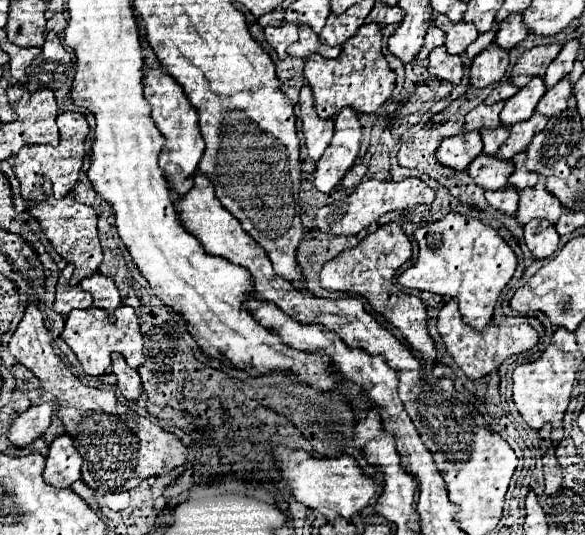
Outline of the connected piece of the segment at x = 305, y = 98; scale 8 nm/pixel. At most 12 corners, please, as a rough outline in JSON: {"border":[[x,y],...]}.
{"border":[[301,88],[305,146],[317,162],[333,138],[333,120],[317,116],[313,92]]}

